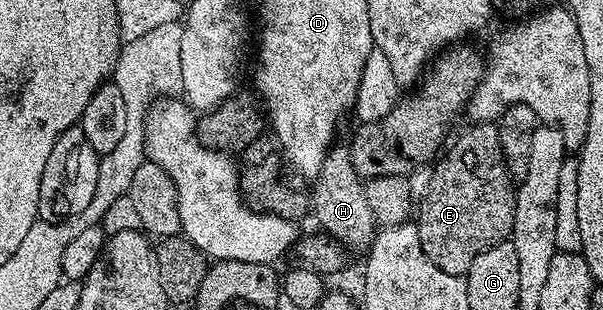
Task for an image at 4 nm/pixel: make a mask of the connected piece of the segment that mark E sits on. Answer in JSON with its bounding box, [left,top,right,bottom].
[417,124,516,277]

